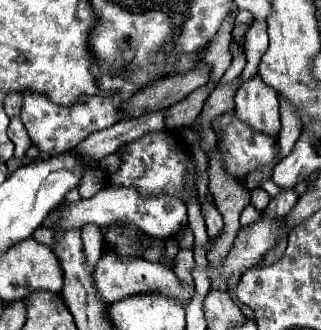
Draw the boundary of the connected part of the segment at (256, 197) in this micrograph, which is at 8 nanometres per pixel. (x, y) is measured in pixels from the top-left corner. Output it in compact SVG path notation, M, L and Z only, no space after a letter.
M258 187L258 189L254 189L254 191L252 191L250 205L252 205L252 207L256 207L260 213L268 207L268 201L270 201L270 195L268 195L264 189L260 189L260 187Z

